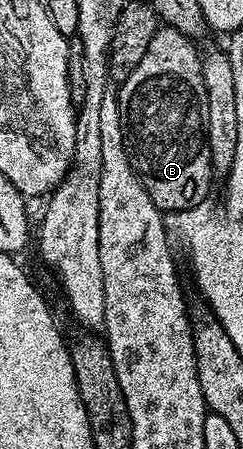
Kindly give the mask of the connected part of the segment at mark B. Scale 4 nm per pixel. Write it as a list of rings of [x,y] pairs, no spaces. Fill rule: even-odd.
[[[159,25],[148,52],[140,64],[117,87],[118,107],[122,117],[122,130],[126,134],[126,148],[130,152],[130,163],[138,178],[144,184],[152,204],[163,212],[187,210],[207,201],[210,195],[210,178],[215,177],[210,159],[210,146],[206,143],[206,89],[202,75],[200,50],[191,39],[176,28]]]

